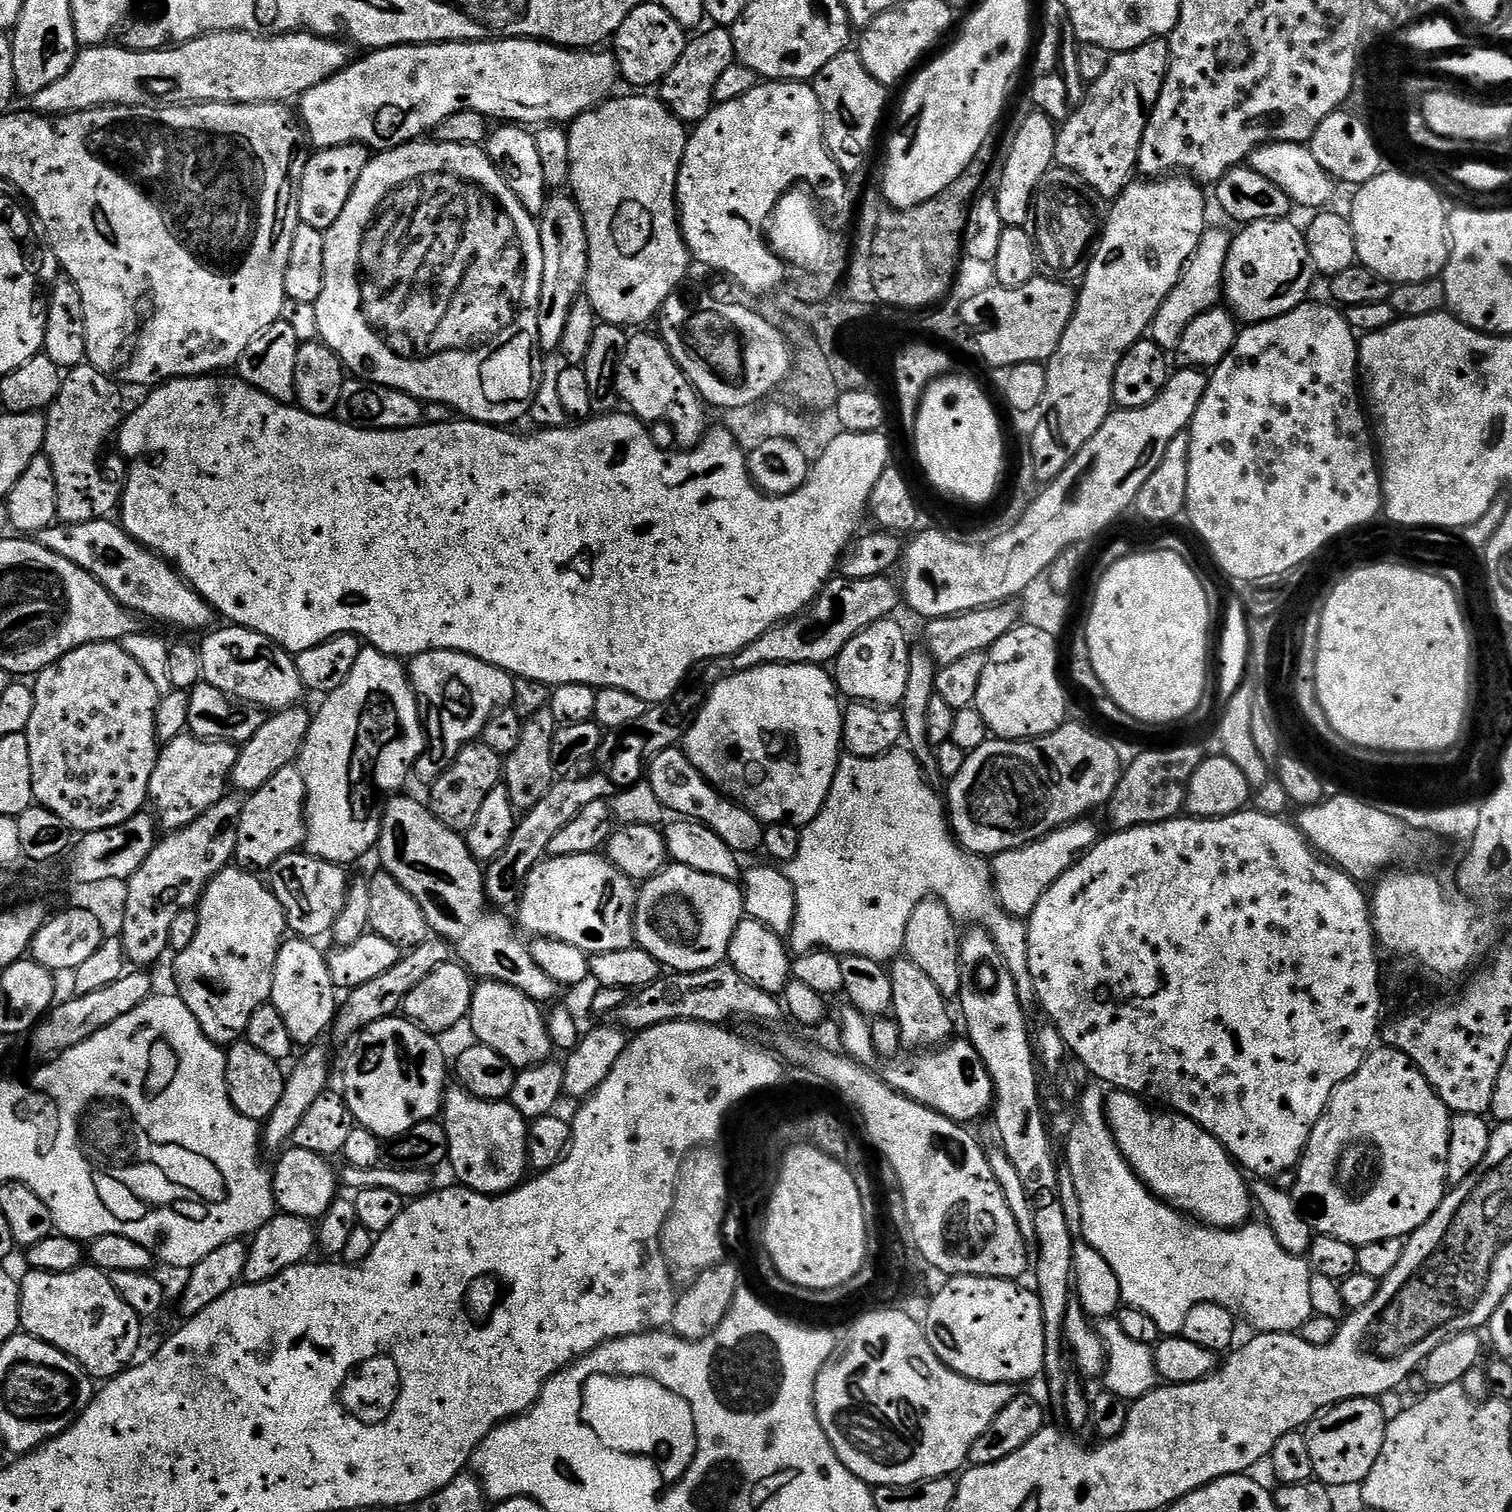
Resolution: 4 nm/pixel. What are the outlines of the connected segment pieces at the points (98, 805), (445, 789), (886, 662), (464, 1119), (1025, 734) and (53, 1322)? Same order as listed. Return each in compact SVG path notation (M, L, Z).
M107 640L97 644L78 646L78 650L70 650L58 662L46 666L42 671L36 673L32 684L34 694L34 710L30 717L30 726L26 733L30 742L30 774L32 775L32 798L39 807L50 810L62 818L72 827L73 833L83 834L86 832L97 832L106 830L110 826L122 826L130 818L141 815L148 804L148 791L150 790L150 777L154 775L154 766L160 757L161 745L156 739L156 727L154 726L154 714L158 710L158 702L162 693L138 662L130 654L126 654L123 643Z
M473 742L464 747L454 758L454 762L443 772L438 779L431 781L432 800L430 807L432 813L448 828L464 834L468 827L478 817L478 810L482 802L490 794L496 784L501 783L504 770L504 761L501 756L494 754L490 746L483 742Z
M892 618L880 620L846 642L834 661L834 679L841 697L849 696L849 701L862 704L899 705L906 694L910 645L903 626L894 621Z
M463 1086L449 1087L444 1094L442 1123L448 1139L447 1163L463 1187L487 1196L500 1196L519 1188L529 1171L529 1121L508 1100L479 1100Z
M1024 622L1011 628L998 642L988 649L986 670L982 682L978 682L975 707L986 722L989 733L1002 740L1034 740L1037 736L1050 734L1065 723L1068 700L1064 697L1064 684L1060 681L1060 668L1056 665L1057 637L1036 629Z
M81 1266L72 1272L25 1273L24 1280L22 1276L19 1281L20 1328L27 1335L62 1350L100 1382L120 1375L137 1359L142 1317L122 1302L109 1273L91 1266Z

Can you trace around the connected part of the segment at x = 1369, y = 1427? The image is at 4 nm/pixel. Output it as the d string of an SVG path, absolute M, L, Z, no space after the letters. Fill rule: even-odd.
M1358 1398L1341 1400L1333 1408L1325 1408L1306 1425L1306 1435L1310 1446L1312 1474L1320 1483L1339 1490L1347 1484L1359 1486L1374 1470L1378 1454L1382 1454L1382 1442L1386 1438L1389 1417L1384 1416L1384 1408L1379 1399Z

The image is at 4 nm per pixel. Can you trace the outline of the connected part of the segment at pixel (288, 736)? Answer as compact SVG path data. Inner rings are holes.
M304 706L281 708L273 711L265 719L264 725L240 748L238 762L234 762L234 770L230 777L230 784L237 793L251 794L259 790L263 784L270 782L282 766L293 763L299 757L306 734L312 725L313 713L307 712Z

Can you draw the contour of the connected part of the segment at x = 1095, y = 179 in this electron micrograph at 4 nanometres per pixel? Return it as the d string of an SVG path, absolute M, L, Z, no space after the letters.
M1157 38L1131 52L1115 53L1106 74L1087 85L1081 104L1059 125L1055 163L1078 174L1105 202L1120 196L1127 184L1133 183L1148 114L1162 94L1167 73L1167 39Z

